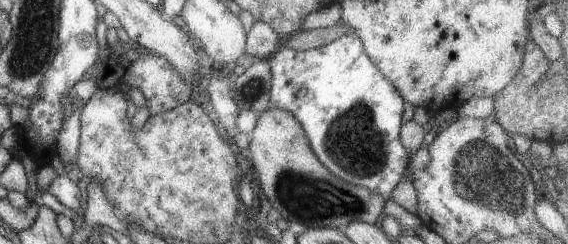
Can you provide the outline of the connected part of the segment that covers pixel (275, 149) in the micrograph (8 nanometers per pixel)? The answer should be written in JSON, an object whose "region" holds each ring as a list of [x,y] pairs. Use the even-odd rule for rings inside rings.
{"region":[[[264,108],[248,139],[250,163],[256,171],[256,179],[284,223],[296,222],[304,228],[338,228],[351,221],[376,223],[386,201],[383,195],[343,182],[328,172],[310,149],[301,123],[289,111]]]}

